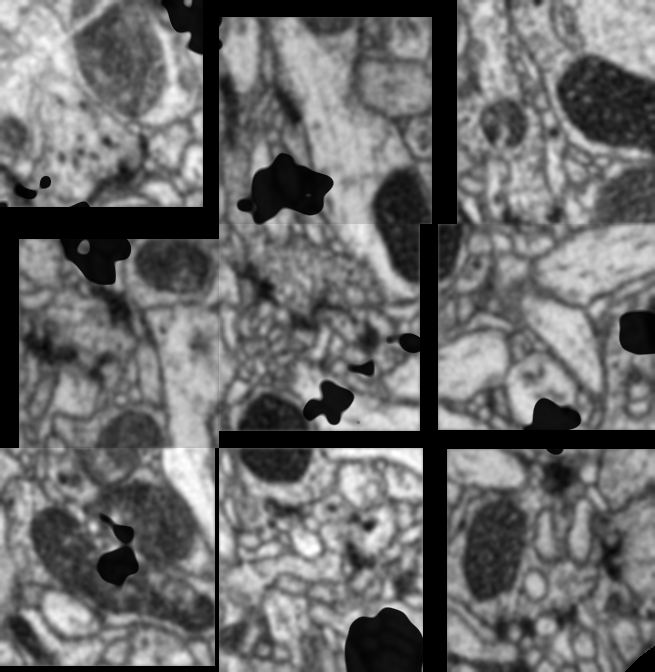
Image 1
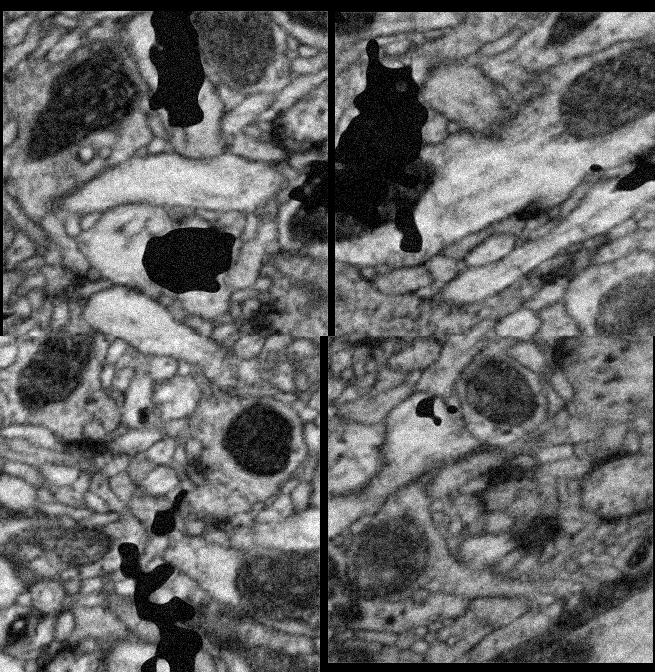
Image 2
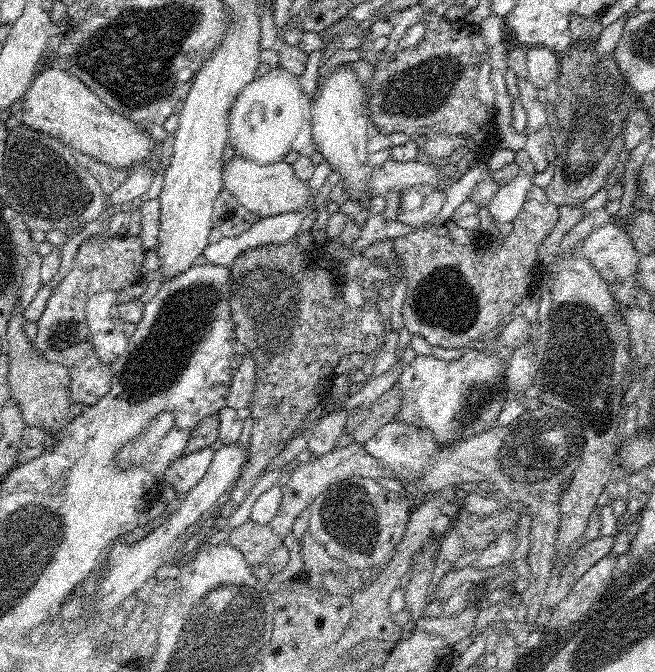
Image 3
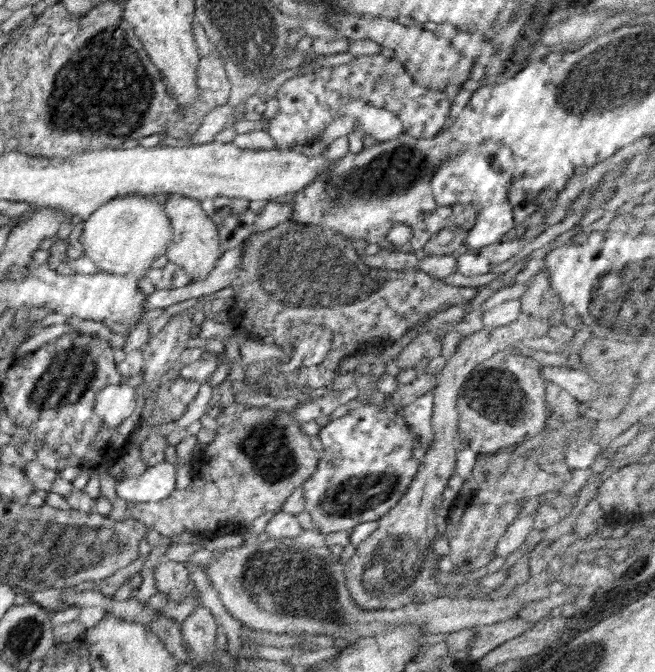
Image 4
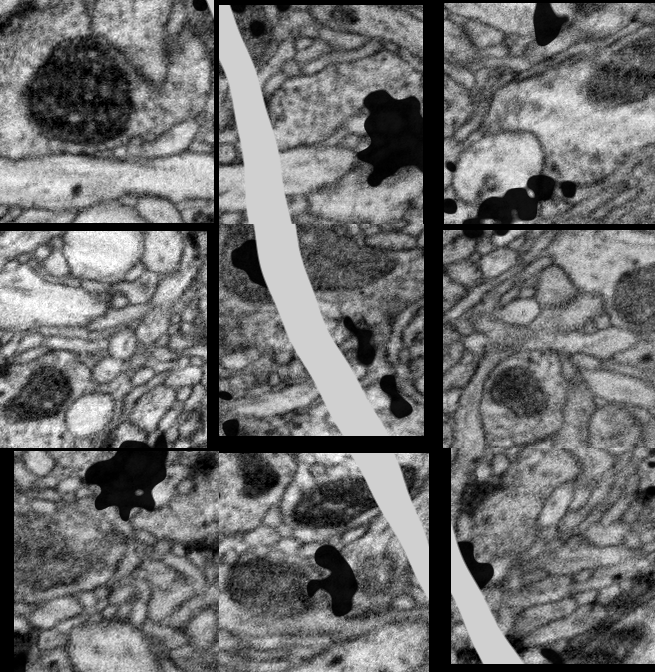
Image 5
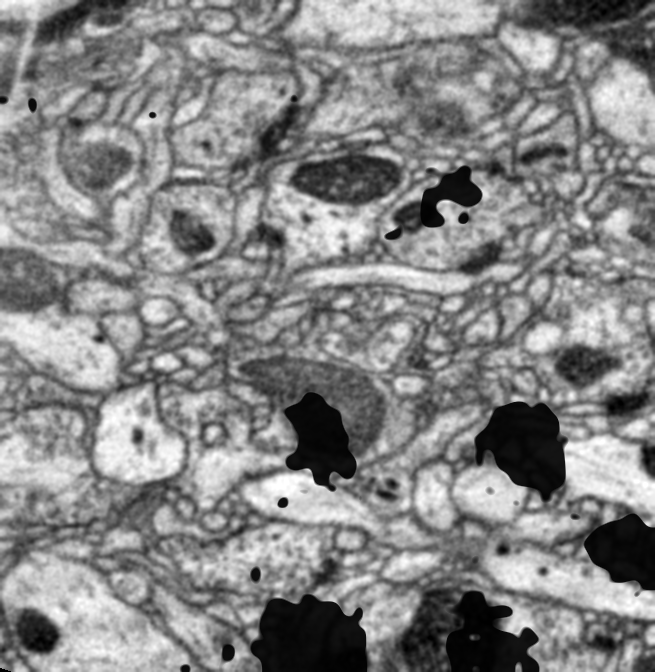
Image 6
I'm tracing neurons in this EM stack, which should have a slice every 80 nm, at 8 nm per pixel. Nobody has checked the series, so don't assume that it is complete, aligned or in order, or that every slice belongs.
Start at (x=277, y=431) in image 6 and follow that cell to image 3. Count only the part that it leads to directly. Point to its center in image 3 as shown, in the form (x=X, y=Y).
(x=287, y=303)

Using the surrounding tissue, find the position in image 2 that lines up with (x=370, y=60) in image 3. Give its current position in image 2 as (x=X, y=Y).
(x=52, y=330)

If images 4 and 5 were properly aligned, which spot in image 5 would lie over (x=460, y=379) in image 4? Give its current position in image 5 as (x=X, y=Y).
(x=486, y=377)

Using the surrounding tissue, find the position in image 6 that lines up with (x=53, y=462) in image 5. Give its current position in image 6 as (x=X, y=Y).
(x=619, y=305)

